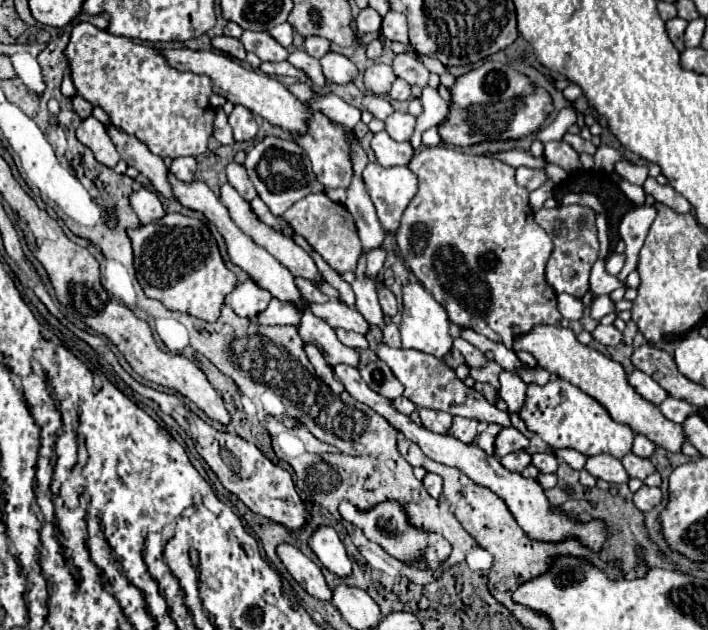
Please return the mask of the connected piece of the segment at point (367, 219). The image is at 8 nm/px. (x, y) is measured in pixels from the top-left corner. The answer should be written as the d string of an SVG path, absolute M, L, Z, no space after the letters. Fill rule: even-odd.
M352 149L352 151L354 151L354 179L348 187L348 199L344 205L348 207L348 211L352 213L352 217L356 221L356 229L358 229L364 249L370 251L370 249L382 245L386 231L380 227L376 207L370 201L370 197L364 189L364 183L362 183L362 169L368 163L366 153L362 149Z

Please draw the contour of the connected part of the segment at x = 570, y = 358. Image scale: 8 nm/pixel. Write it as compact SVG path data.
M560 325L534 327L530 333L516 339L514 351L532 353L542 369L546 369L548 373L556 373L558 377L570 381L572 385L594 397L598 403L602 403L614 421L628 425L634 433L648 437L658 447L664 447L672 453L682 453L682 445L688 441L684 435L684 427L666 419L658 405L636 395L636 389L628 383L624 367L612 357L606 357L604 353L580 343L572 329L564 329Z

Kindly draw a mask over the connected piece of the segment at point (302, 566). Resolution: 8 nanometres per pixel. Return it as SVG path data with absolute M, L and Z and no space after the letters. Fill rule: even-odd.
M286 543L278 545L276 551L282 563L286 565L288 573L298 581L298 585L304 591L308 591L312 597L320 601L332 601L332 589L328 587L322 569L312 559L308 559L300 549Z

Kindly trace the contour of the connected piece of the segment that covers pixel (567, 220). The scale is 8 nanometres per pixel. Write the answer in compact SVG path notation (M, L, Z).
M568 205L556 209L540 209L534 213L536 223L550 235L554 243L554 251L546 265L546 281L552 285L556 293L570 293L578 299L590 289L588 277L592 265L598 261L598 231L596 231L596 213L586 205Z

